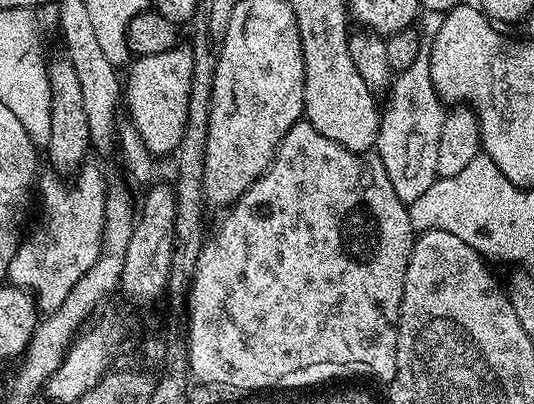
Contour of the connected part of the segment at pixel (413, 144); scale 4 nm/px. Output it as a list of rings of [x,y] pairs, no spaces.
[[[421,52],[418,58],[406,68],[397,73],[389,85],[386,97],[386,108],[381,111],[379,134],[376,136],[374,145],[376,155],[386,167],[387,178],[394,188],[398,198],[404,203],[416,201],[421,194],[426,194],[426,190],[433,185],[437,177],[438,147],[441,137],[441,126],[446,115],[443,103],[433,88],[430,78],[429,60],[427,53]]]

